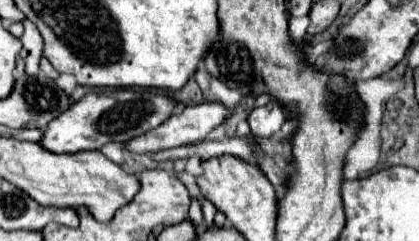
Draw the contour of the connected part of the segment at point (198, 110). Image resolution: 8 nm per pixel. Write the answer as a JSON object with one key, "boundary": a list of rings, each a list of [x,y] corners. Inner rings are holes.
{"boundary":[[[199,103],[199,105],[183,107],[179,113],[173,113],[165,123],[161,123],[161,127],[155,127],[153,131],[147,131],[145,135],[137,135],[137,139],[133,139],[133,141],[129,139],[125,149],[131,153],[153,153],[153,151],[163,151],[165,147],[187,145],[187,143],[193,143],[193,141],[205,137],[209,131],[219,127],[225,121],[225,117],[229,117],[229,115],[231,115],[231,109],[221,103]]]}

